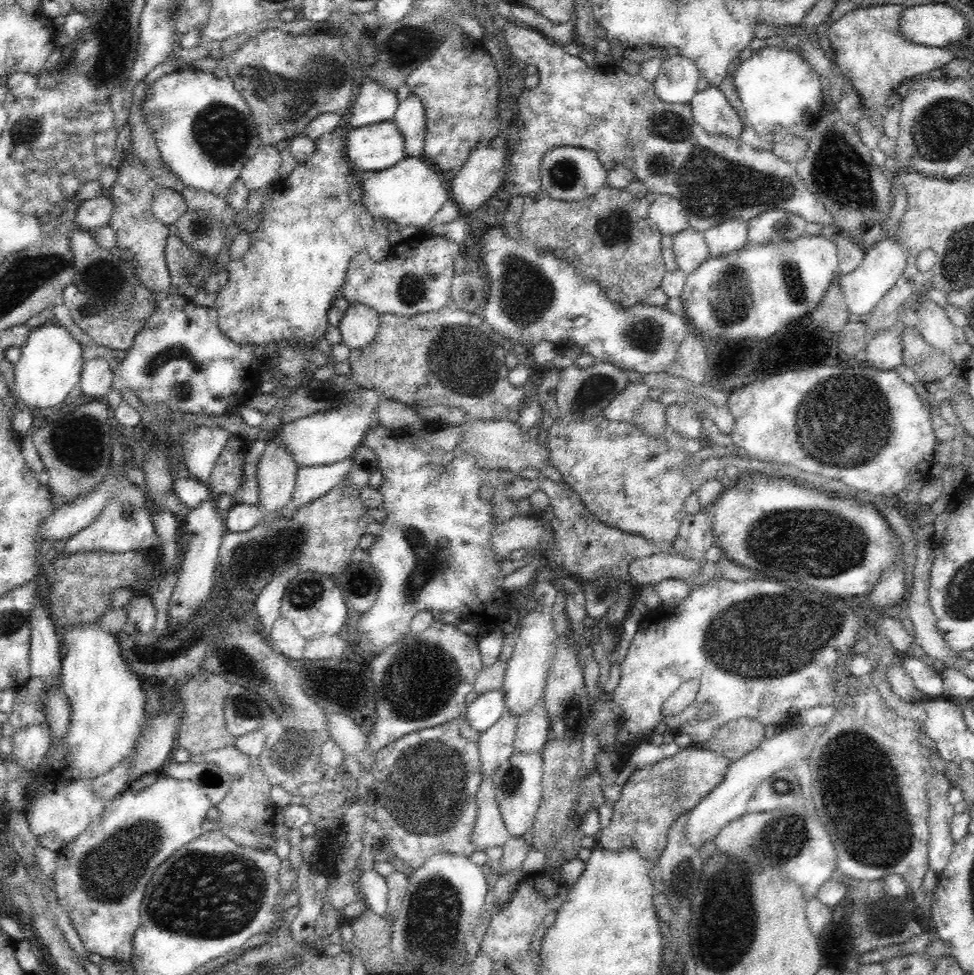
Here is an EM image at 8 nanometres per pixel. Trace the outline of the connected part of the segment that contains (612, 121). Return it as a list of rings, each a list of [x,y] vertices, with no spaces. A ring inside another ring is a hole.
[[[508,19],[507,24],[504,28],[504,39],[506,40],[506,45],[510,47],[510,54],[513,58],[520,62],[523,66],[534,65],[538,67],[538,75],[540,75],[540,82],[538,86],[534,89],[524,89],[518,100],[515,102],[516,106],[516,117],[519,122],[518,146],[516,150],[510,154],[507,158],[506,166],[506,176],[502,182],[502,187],[504,191],[510,196],[520,195],[525,197],[529,195],[530,192],[536,192],[540,190],[541,180],[540,180],[540,160],[549,152],[552,148],[557,147],[579,147],[586,148],[587,150],[593,151],[601,163],[604,165],[606,170],[612,170],[614,167],[624,166],[630,169],[630,173],[634,175],[636,180],[640,180],[646,186],[647,192],[654,192],[660,195],[670,195],[681,201],[683,208],[688,217],[689,228],[694,229],[694,231],[704,232],[721,222],[740,219],[742,221],[748,222],[756,216],[761,215],[762,212],[769,210],[783,210],[786,212],[794,213],[795,215],[801,216],[807,223],[815,222],[825,225],[834,225],[832,215],[824,208],[822,203],[818,202],[817,196],[814,195],[809,188],[805,187],[805,184],[800,180],[798,173],[796,172],[795,165],[778,158],[773,152],[768,152],[764,150],[754,150],[750,148],[748,144],[742,142],[741,138],[731,138],[730,136],[718,136],[710,135],[704,130],[704,128],[698,126],[698,123],[694,122],[692,111],[690,108],[690,103],[668,103],[664,102],[656,93],[654,84],[642,79],[640,74],[627,74],[624,70],[621,70],[616,64],[609,65],[596,65],[594,68],[590,68],[588,64],[584,63],[579,56],[574,56],[564,52],[561,44],[550,44],[546,40],[546,36],[537,32],[536,29],[522,28],[517,26],[514,22]]]

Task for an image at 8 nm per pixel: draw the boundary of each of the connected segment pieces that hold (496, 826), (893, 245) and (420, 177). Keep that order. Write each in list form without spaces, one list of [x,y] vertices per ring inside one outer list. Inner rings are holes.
[[[483,779],[477,794],[476,820],[472,828],[472,843],[476,850],[488,850],[494,846],[503,847],[511,837],[508,833],[500,807],[495,800],[494,785],[492,779]]]
[[[883,237],[879,242],[865,251],[865,257],[860,266],[845,275],[838,275],[836,280],[841,287],[847,309],[863,319],[882,299],[893,284],[900,278],[907,265],[907,250],[900,242]]]
[[[406,158],[381,171],[362,171],[358,186],[363,189],[362,205],[372,216],[386,216],[400,226],[416,226],[422,231],[450,198],[445,176],[424,158]]]

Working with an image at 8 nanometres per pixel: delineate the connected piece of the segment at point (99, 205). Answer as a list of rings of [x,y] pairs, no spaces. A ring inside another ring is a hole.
[[[100,194],[96,198],[78,202],[75,224],[82,230],[92,231],[110,223],[112,214],[112,199]]]

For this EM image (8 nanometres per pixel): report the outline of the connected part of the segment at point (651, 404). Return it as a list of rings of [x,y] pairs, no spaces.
[[[646,398],[640,408],[634,412],[632,422],[637,424],[650,436],[663,436],[669,433],[666,420],[666,405],[659,399]]]

